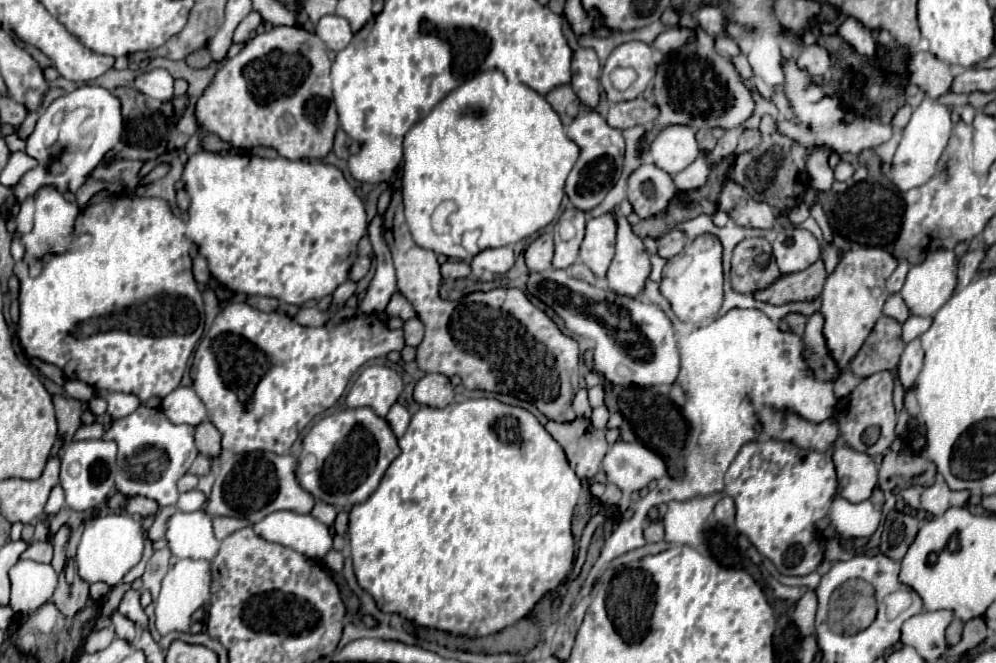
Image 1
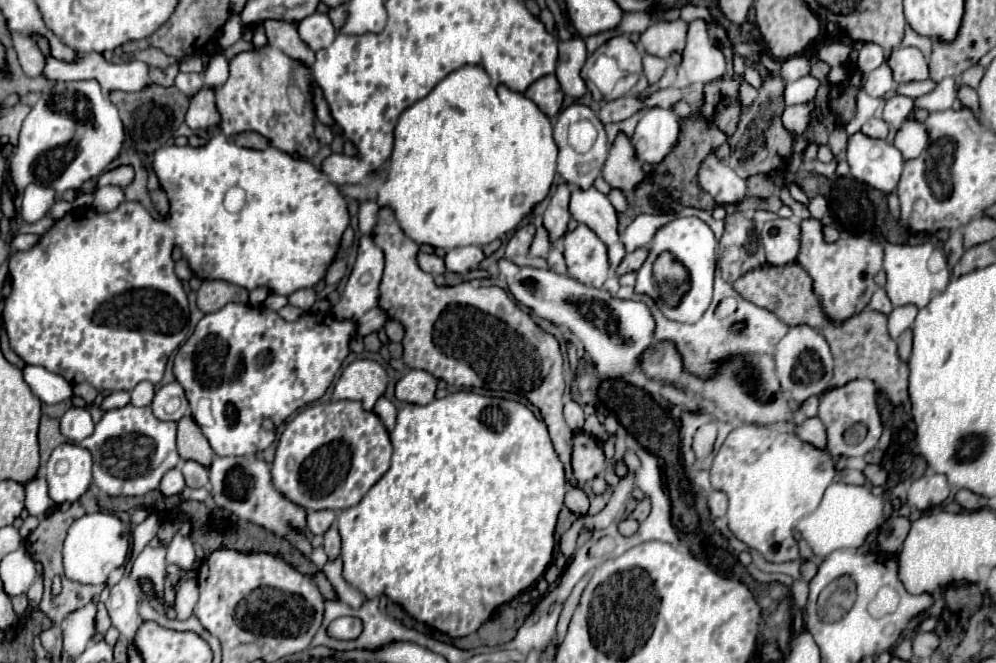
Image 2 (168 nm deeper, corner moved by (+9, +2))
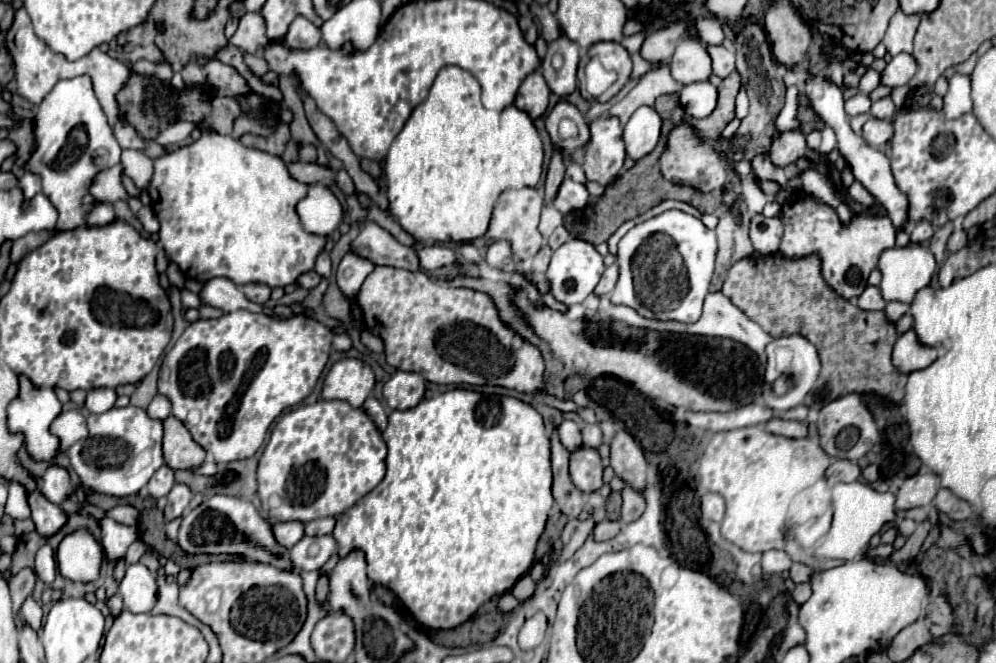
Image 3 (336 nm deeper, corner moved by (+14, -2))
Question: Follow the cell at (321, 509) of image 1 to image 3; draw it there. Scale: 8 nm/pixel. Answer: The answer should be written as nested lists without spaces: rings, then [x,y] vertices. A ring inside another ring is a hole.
[[[323,517],[317,521],[309,521],[305,523],[305,535],[329,535],[335,527],[335,519],[333,517]]]

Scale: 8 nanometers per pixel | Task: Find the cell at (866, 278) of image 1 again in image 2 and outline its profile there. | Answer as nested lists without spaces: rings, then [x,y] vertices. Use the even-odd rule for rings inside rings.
[[[804,219],[800,223],[800,251],[796,263],[802,265],[814,279],[814,291],[822,301],[822,309],[830,319],[844,321],[854,313],[860,313],[876,289],[874,275],[882,269],[884,251],[882,245],[871,241],[868,235],[842,234],[838,241],[828,243],[818,219]]]

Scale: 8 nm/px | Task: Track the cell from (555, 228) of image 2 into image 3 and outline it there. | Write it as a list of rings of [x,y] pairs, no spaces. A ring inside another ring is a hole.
[[[555,153],[549,171],[547,171],[547,181],[545,181],[545,203],[551,203],[557,197],[557,191],[565,179],[565,161],[561,161],[561,153]]]

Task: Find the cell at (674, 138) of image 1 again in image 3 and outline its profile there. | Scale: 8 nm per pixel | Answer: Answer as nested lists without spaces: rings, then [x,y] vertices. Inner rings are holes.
[[[639,107],[625,125],[623,141],[633,161],[649,155],[661,137],[661,117],[653,107]]]

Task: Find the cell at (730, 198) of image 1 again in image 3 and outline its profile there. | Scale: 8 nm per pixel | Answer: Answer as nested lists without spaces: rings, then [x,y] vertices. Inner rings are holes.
[[[679,125],[677,129],[671,131],[667,151],[661,157],[661,173],[667,181],[677,183],[677,185],[685,185],[685,187],[693,187],[697,191],[701,191],[701,187],[705,187],[709,191],[721,189],[727,183],[725,165],[719,159],[719,155],[715,153],[713,145],[709,141],[701,141],[689,125]]]

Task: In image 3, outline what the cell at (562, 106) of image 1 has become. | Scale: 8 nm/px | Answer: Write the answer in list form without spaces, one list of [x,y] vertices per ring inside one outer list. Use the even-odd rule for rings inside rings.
[[[541,71],[531,73],[519,87],[515,97],[515,107],[525,111],[531,119],[539,119],[549,107],[549,87]]]

